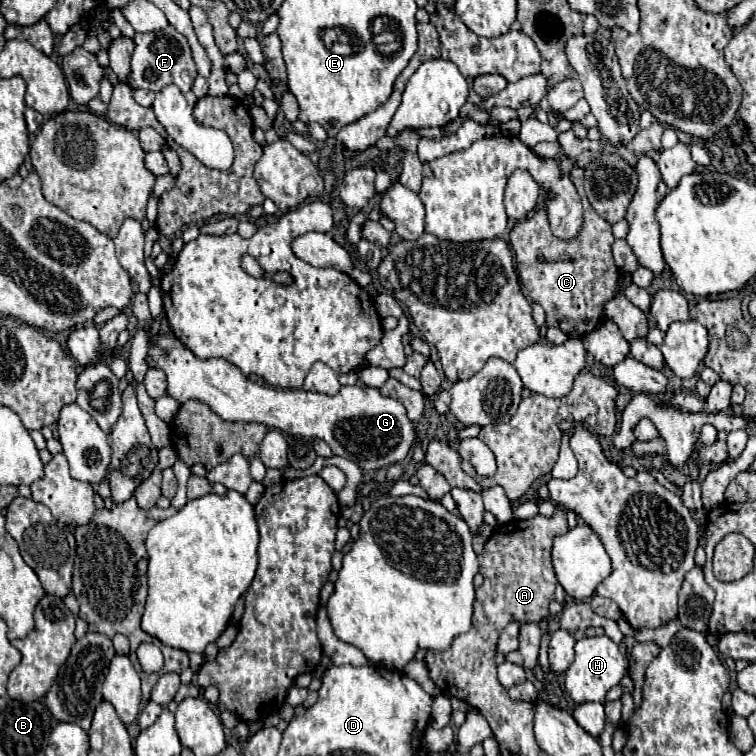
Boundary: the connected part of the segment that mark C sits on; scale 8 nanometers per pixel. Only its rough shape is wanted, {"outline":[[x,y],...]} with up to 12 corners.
{"outline":[[570,178],[584,223],[554,237],[546,207],[512,227],[522,289],[548,327],[584,337],[620,291],[612,225]]}

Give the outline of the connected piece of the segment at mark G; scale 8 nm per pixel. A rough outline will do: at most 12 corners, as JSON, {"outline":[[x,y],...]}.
{"outline":[[174,333],[148,343],[178,403],[228,423],[318,437],[376,471],[406,459],[414,427],[372,387],[338,395],[260,385],[198,359]]}

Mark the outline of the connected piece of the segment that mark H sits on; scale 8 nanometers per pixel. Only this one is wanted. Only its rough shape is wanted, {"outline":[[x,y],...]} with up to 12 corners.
{"outline":[[608,635],[576,641],[564,673],[576,703],[604,703],[628,675]]}

